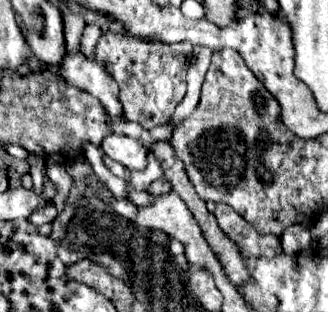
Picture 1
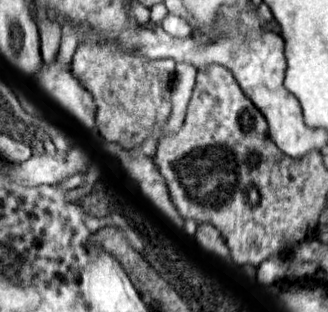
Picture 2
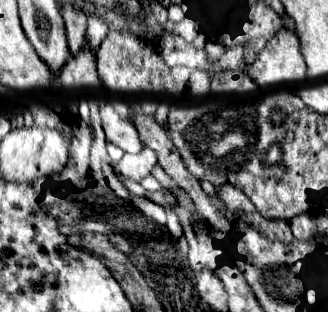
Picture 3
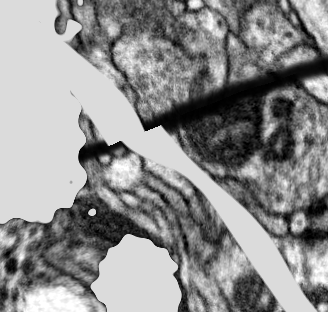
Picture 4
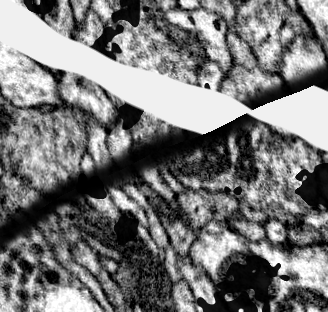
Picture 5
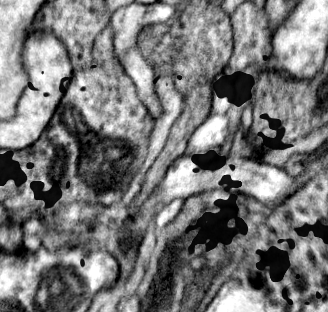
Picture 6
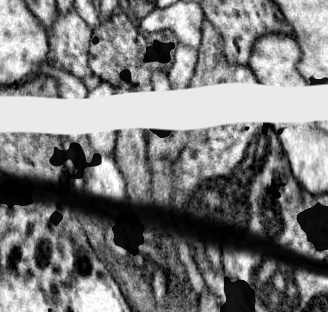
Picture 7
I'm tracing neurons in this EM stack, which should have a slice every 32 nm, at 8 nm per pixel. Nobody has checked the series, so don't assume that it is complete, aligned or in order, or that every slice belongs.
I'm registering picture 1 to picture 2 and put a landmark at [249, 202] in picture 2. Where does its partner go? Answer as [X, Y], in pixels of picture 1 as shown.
[262, 183]

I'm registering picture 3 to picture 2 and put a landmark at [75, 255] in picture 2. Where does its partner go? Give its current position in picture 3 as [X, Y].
[48, 260]

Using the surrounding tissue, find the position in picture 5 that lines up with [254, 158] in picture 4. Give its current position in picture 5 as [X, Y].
[225, 175]

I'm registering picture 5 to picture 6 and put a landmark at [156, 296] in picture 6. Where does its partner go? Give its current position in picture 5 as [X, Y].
[156, 292]

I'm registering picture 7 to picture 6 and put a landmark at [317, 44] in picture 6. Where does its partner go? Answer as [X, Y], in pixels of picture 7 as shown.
[1, 50]

